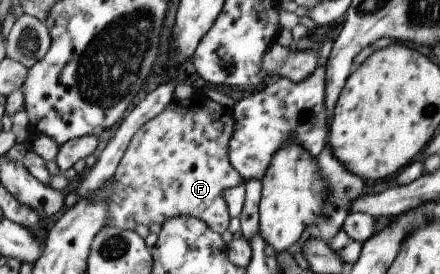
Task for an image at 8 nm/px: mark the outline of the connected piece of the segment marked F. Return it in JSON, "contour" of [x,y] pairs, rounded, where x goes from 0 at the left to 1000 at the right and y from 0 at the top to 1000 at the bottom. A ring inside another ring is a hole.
{"contour":[[[441,332],[414,365],[389,361],[357,423],[327,445],[295,504],[250,657],[241,818],[302,839],[309,818],[366,818],[375,799],[416,785],[459,803],[484,847],[511,847],[523,788],[509,704],[541,672],[555,672],[555,650],[518,588],[516,529],[530,471],[525,394],[480,369],[461,332]]]}

